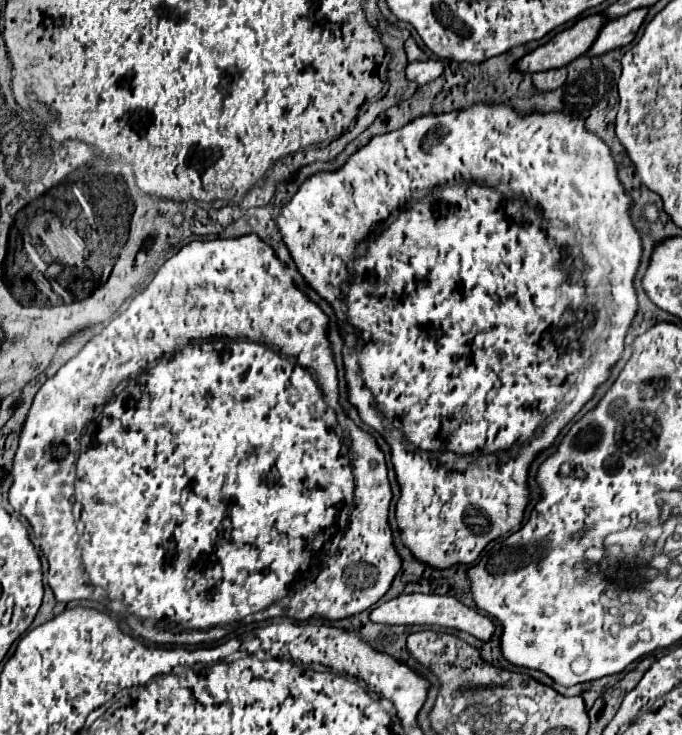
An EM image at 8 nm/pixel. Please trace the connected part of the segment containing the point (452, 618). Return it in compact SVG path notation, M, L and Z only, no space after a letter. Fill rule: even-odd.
M402 594L390 602L384 602L380 606L376 606L370 612L370 620L378 622L378 624L426 624L426 626L444 626L444 628L454 628L454 630L462 630L472 634L474 638L488 642L496 630L494 622L484 616L482 612L464 606L460 600L452 598L452 596L436 596L436 594Z

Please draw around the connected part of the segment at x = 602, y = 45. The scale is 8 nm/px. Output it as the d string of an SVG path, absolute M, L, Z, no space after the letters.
M636 8L636 10L632 10L620 18L610 20L600 30L600 36L596 38L596 42L592 44L588 54L596 56L598 52L610 52L612 48L622 48L622 46L630 44L636 36L638 28L642 26L646 14L648 14L648 8Z

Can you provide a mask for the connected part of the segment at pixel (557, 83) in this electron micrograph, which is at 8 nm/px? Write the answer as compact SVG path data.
M556 68L556 70L546 70L546 72L536 72L532 74L532 80L538 90L550 92L552 88L560 88L566 82L566 68Z

